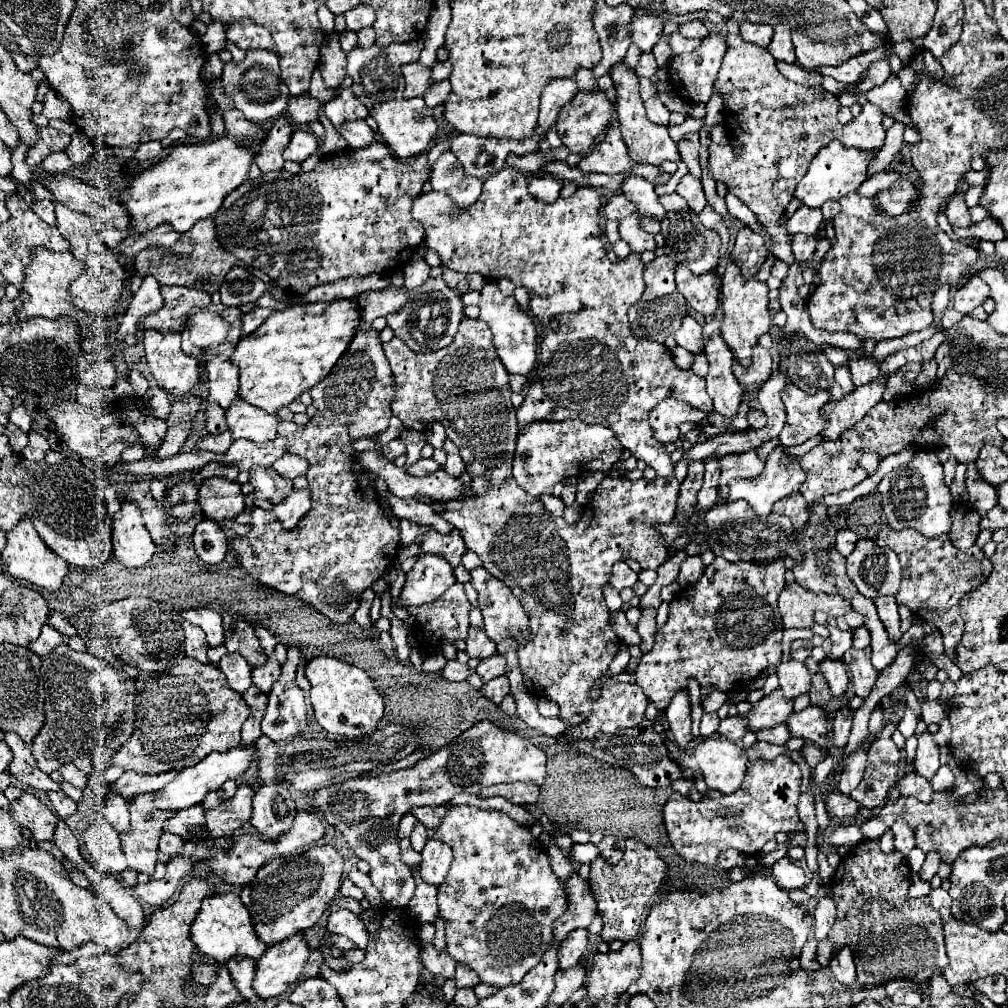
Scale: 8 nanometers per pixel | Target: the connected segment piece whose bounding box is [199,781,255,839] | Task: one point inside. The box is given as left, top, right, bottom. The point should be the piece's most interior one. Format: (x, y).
(222, 821)

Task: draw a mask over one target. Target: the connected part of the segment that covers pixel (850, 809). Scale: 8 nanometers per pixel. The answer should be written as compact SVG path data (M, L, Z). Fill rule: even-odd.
M831 793L825 797L825 809L829 813L829 817L853 817L857 815L857 809L859 809L859 803L853 801L851 797L845 797L841 793Z

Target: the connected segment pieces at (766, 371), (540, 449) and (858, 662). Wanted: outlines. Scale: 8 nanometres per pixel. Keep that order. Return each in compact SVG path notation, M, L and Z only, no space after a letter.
M757 345L753 349L753 361L751 365L745 369L743 365L739 365L739 361L735 361L735 369L733 369L737 381L741 385L753 385L753 383L765 383L771 373L773 373L773 359L769 349Z
M579 419L571 421L535 421L519 431L517 439L517 449L513 457L513 477L519 487L525 489L531 497L541 497L541 495L553 495L553 487L559 481L565 481L567 477L577 477L581 471L611 471L615 463L621 461L623 445L615 439L615 433L603 425L587 425Z
M849 649L843 655L843 661L845 661L847 669L851 671L855 695L865 699L871 693L871 689L873 689L873 685L877 681L877 675L879 675L875 671L875 667L871 665L871 649L863 649L863 651Z

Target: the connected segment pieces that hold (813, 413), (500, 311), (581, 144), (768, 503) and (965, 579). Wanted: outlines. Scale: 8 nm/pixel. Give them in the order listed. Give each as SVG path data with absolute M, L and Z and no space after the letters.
M787 383L781 391L781 401L787 411L785 427L781 431L781 445L799 445L823 431L825 419L819 415L821 407L827 403L829 393L819 391L817 395L807 395L793 383Z
M487 281L481 289L481 303L479 303L481 315L479 319L485 321L493 333L493 345L497 351L497 357L505 365L507 373L511 375L529 375L529 371L535 365L537 359L537 331L533 321L525 311L519 309L517 301L513 297L501 295L495 281Z
M577 93L559 115L559 137L571 153L581 153L593 145L613 115L615 105L605 93Z
M777 447L769 457L767 457L767 467L765 473L757 479L735 479L729 483L729 501L745 499L759 517L767 517L771 513L771 507L775 501L799 493L799 485L803 483L805 471L801 465L793 459L787 463L787 467L781 467L781 459L791 457L783 451L783 447Z
M883 527L875 539L877 545L885 545L891 551L897 553L903 569L903 579L901 579L901 589L897 593L897 603L907 605L919 619L931 621L941 633L943 633L943 643L945 643L945 655L955 657L955 647L963 635L963 619L957 613L959 599L983 585L987 577L991 575L991 561L985 557L985 553L979 547L969 547L969 549L957 549L949 541L947 535L941 537L925 537L915 529L903 529L903 531L893 531L891 527Z

